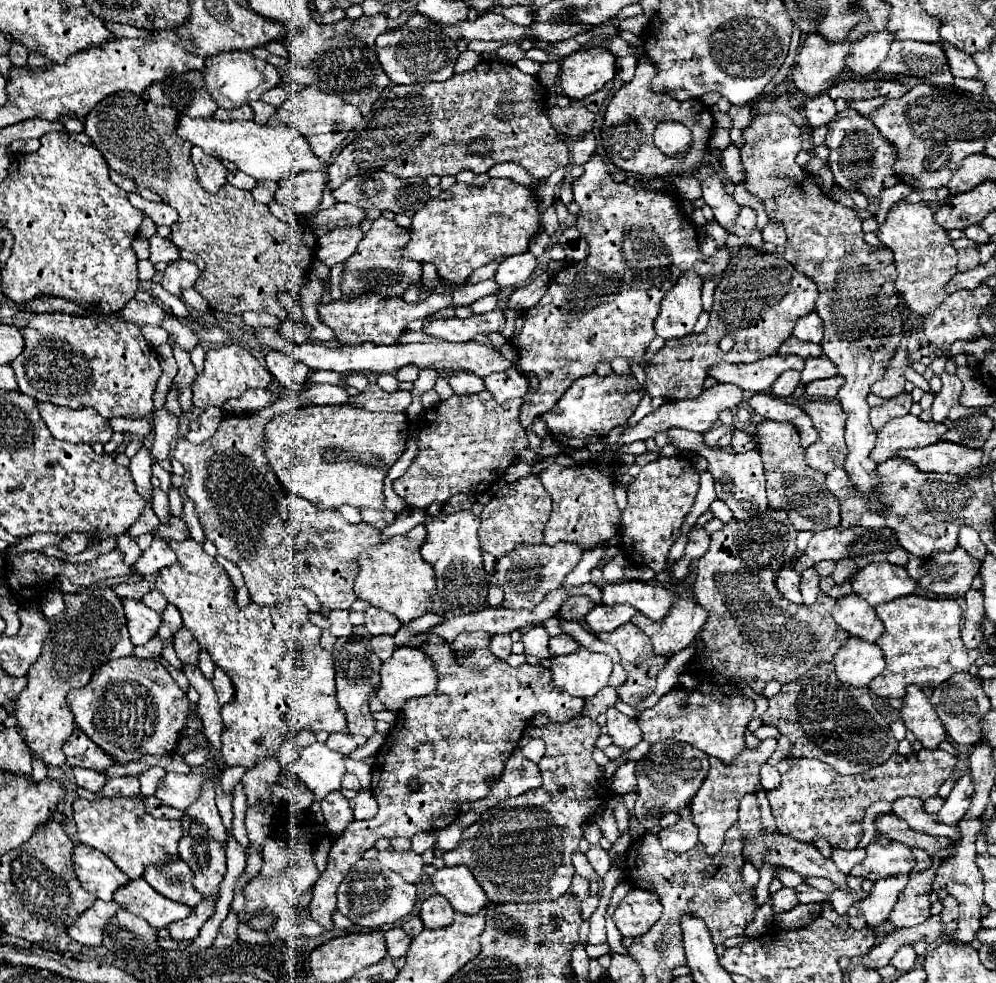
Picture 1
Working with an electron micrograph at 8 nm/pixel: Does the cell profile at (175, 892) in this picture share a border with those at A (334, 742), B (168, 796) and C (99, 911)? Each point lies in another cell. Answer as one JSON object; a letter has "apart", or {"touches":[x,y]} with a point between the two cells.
{"A":"apart","B":"apart","C":"apart"}

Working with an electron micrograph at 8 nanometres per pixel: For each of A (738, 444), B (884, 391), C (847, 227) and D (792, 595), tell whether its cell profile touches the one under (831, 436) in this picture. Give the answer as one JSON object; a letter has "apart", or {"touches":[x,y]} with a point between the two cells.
{"A":"apart","B":"apart","C":{"touches":[844,430]},"D":"apart"}

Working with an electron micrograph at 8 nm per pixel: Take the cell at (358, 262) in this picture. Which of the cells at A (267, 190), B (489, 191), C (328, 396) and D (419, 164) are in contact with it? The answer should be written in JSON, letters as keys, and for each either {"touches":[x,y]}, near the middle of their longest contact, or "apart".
{"A":"apart","B":{"touches":[402,250]},"C":"apart","D":"apart"}

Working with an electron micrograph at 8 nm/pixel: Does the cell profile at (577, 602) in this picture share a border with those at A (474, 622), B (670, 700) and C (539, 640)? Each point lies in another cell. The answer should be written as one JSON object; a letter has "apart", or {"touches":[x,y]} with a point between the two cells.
{"A":{"touches":[577,595]},"B":"apart","C":"apart"}

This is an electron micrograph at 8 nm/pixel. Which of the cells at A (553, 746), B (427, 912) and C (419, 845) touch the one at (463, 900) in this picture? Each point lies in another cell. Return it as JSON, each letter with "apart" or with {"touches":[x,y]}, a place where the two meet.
{"A":{"touches":[474,877]},"B":{"touches":[447,899]},"C":"apart"}

